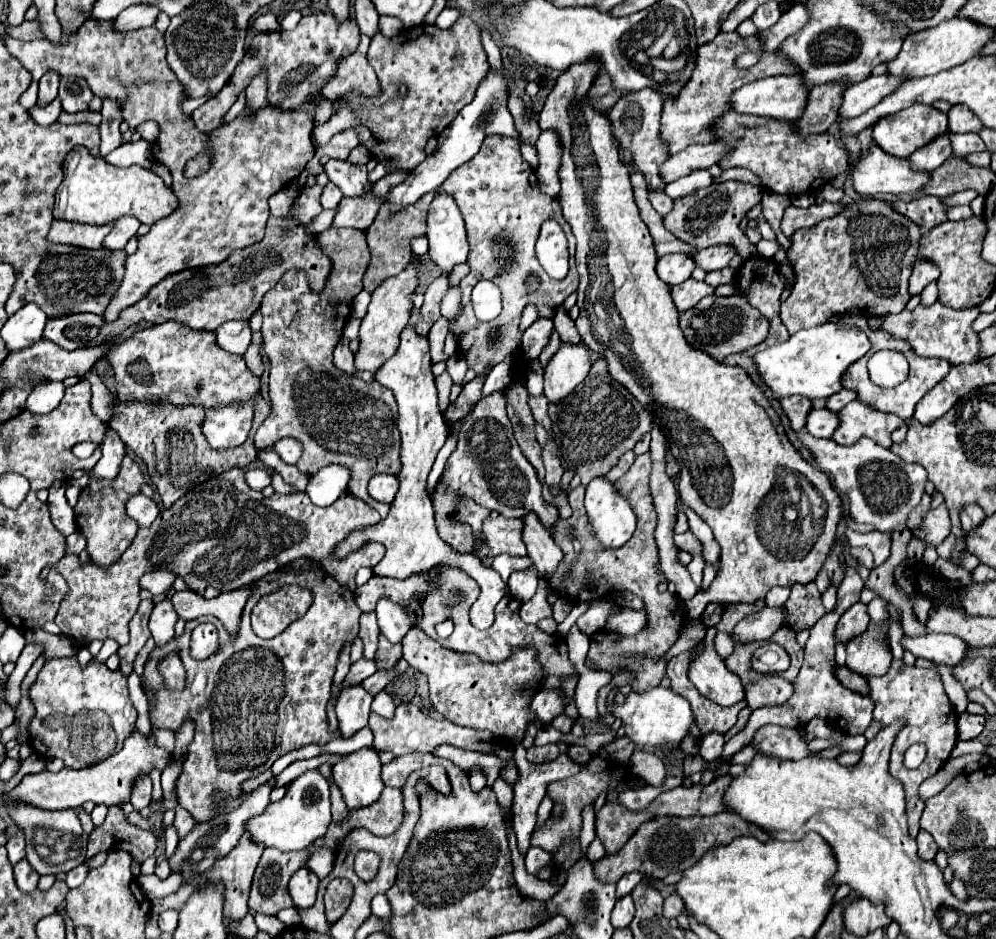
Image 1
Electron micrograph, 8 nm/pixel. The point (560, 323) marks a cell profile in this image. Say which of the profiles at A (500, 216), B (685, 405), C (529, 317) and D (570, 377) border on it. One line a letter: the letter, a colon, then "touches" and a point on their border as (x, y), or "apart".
A: touches (556, 311)
B: touches (577, 331)
C: apart
D: touches (570, 343)

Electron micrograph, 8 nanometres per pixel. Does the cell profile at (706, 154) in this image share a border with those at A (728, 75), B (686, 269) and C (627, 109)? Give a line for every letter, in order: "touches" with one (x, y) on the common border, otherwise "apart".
A: touches (690, 145)
B: apart
C: touches (659, 172)

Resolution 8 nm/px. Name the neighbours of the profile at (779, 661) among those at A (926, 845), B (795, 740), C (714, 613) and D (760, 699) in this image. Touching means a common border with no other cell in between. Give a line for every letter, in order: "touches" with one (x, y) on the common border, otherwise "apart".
A: apart
B: apart
C: apart
D: touches (769, 674)

